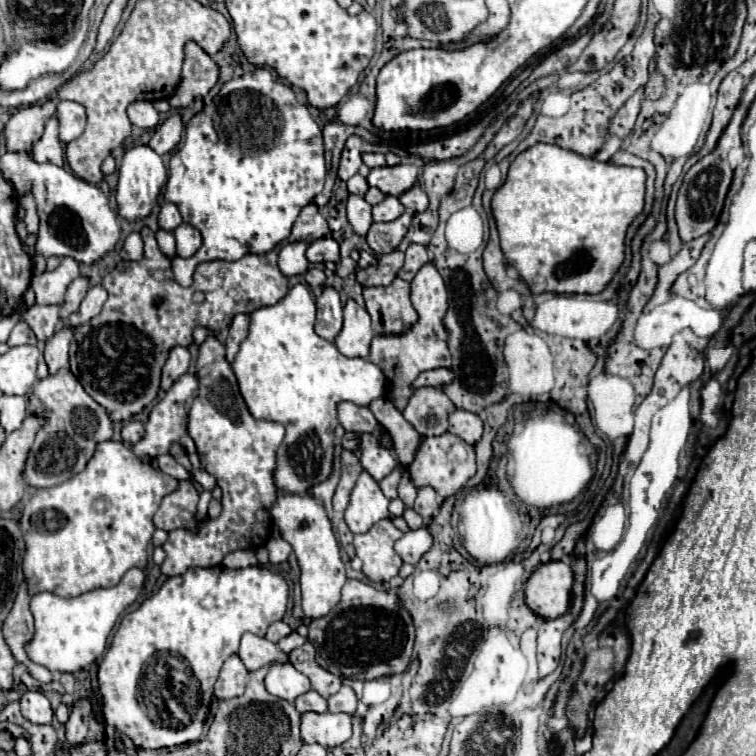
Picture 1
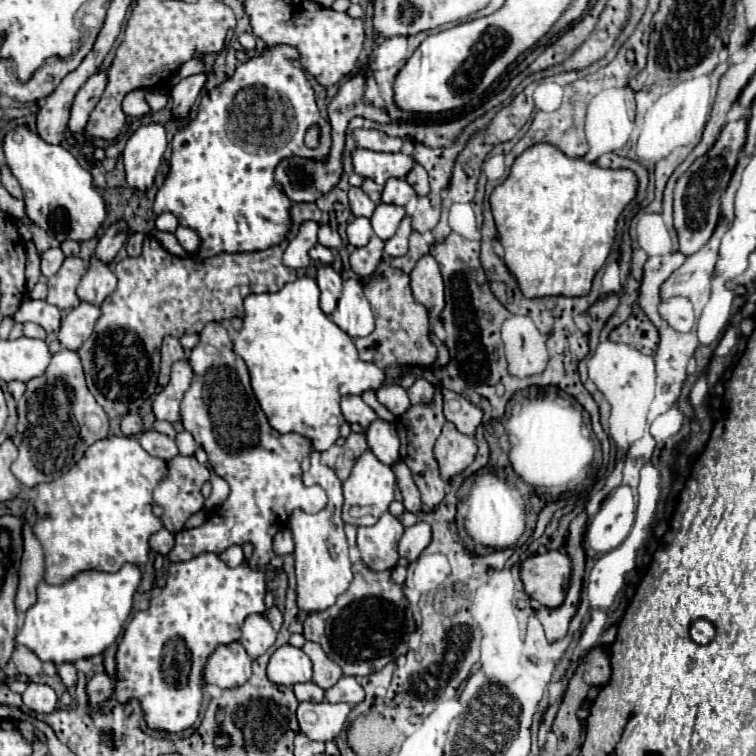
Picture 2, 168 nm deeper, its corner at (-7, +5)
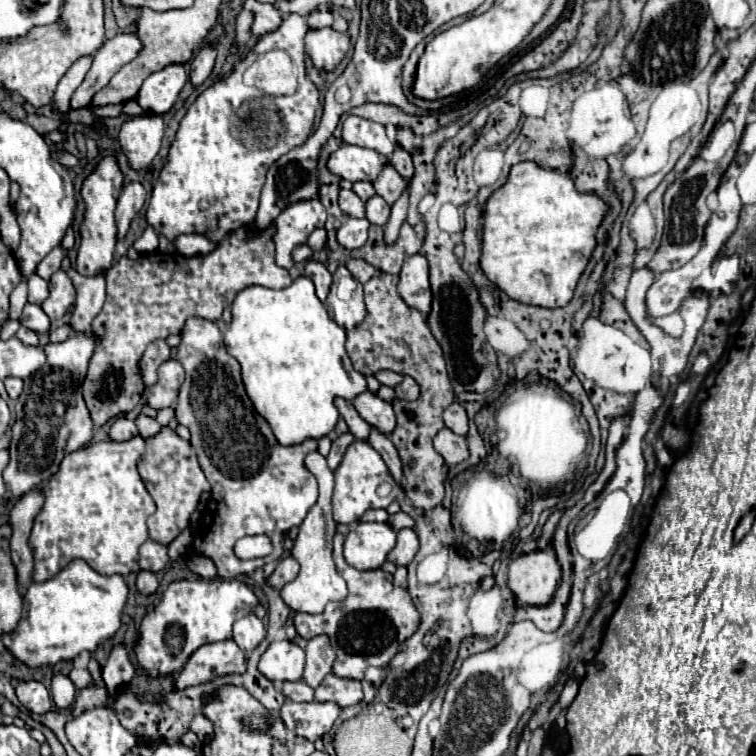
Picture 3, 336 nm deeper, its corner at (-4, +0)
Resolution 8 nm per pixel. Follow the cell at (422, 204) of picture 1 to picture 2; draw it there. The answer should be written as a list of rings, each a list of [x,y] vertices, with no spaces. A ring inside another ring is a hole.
[[[414,163],[414,167],[406,175],[406,181],[414,187],[414,191],[418,195],[428,195],[428,191],[430,191],[430,187],[428,187],[428,175],[426,175],[426,169],[420,163]]]

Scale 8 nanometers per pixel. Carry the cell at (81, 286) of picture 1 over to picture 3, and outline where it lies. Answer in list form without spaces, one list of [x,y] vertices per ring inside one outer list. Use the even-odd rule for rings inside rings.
[[[131,182],[129,186],[123,188],[123,192],[117,200],[117,210],[115,210],[117,240],[125,238],[125,232],[129,230],[131,218],[137,214],[137,210],[143,208],[143,202],[145,202],[145,188],[139,182]]]

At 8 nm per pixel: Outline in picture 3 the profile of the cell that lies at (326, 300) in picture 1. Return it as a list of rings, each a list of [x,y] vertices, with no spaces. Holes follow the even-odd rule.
[[[309,260],[305,264],[305,276],[313,280],[315,284],[315,290],[317,290],[317,298],[321,302],[327,300],[327,292],[331,290],[331,284],[333,284],[333,276],[329,274],[329,270],[325,268],[325,264],[321,262],[315,262],[315,260]]]

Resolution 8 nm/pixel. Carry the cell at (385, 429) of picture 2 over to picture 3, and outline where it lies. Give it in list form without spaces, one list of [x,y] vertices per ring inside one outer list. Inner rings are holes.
[[[363,392],[353,400],[353,406],[357,408],[359,416],[363,416],[363,420],[367,420],[367,424],[377,428],[385,436],[389,436],[395,430],[393,406],[385,400],[381,400],[379,396],[375,396],[371,392]]]

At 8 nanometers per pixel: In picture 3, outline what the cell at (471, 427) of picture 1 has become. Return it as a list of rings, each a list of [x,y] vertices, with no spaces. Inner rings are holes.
[[[453,402],[445,412],[443,412],[443,422],[449,430],[453,430],[455,434],[467,434],[469,430],[469,418],[465,408],[459,402]]]

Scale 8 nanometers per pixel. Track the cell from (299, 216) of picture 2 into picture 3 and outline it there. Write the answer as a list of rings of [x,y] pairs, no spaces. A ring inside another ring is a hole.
[[[269,224],[265,230],[255,232],[247,226],[227,234],[213,252],[201,254],[201,256],[181,256],[181,254],[169,254],[169,252],[151,252],[151,254],[141,254],[137,260],[121,258],[117,264],[107,270],[109,274],[109,292],[107,292],[107,302],[101,310],[101,314],[93,320],[91,334],[97,338],[95,352],[89,360],[89,370],[83,380],[83,398],[87,402],[87,408],[91,412],[93,424],[103,426],[111,418],[119,414],[131,412],[145,390],[145,384],[141,380],[141,356],[147,348],[157,338],[167,338],[169,334],[179,334],[183,330],[183,324],[187,318],[197,316],[205,320],[219,320],[221,312],[225,306],[231,306],[235,296],[247,288],[261,284],[265,288],[287,288],[293,280],[285,268],[279,268],[275,264],[275,224]]]

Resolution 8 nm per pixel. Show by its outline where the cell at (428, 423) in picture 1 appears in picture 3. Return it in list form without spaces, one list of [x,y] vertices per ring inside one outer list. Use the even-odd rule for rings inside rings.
[[[405,376],[403,384],[399,384],[395,388],[395,394],[399,400],[417,400],[419,398],[419,384],[411,376]]]

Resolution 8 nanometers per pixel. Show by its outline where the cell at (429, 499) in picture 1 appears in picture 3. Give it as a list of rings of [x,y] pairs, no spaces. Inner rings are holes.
[[[379,272],[367,284],[363,284],[367,316],[355,330],[347,332],[347,352],[349,352],[349,358],[353,362],[353,368],[361,374],[375,374],[379,370],[391,370],[391,372],[397,372],[397,374],[411,376],[421,386],[419,400],[415,400],[415,402],[395,400],[393,402],[395,416],[397,416],[397,428],[391,434],[391,442],[395,444],[395,448],[399,452],[399,458],[403,462],[403,490],[405,490],[405,496],[413,502],[415,508],[431,510],[431,508],[441,504],[441,500],[443,500],[443,482],[445,482],[445,462],[433,450],[433,436],[445,426],[441,414],[455,400],[455,394],[453,394],[453,388],[451,388],[451,382],[449,382],[449,376],[447,376],[447,370],[445,370],[445,360],[443,360],[441,346],[433,338],[425,316],[419,310],[413,310],[403,302],[403,298],[397,292],[397,282],[399,282],[399,276]]]

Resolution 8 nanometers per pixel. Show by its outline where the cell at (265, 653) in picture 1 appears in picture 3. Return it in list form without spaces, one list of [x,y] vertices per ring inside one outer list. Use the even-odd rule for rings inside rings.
[[[255,614],[237,620],[233,626],[233,640],[245,654],[251,654],[265,640],[265,636],[267,636],[267,628],[263,620],[259,620]]]

